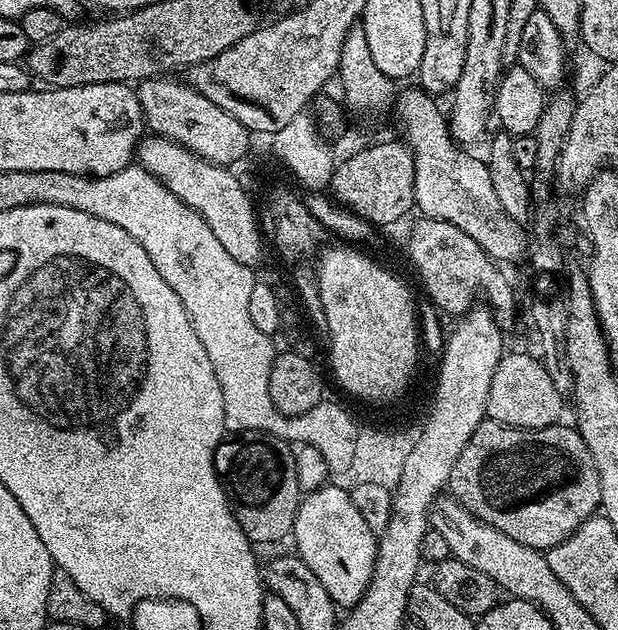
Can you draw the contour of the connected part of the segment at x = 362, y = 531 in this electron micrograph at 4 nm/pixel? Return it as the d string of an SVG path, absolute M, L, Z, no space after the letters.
M329 483L307 494L296 512L291 536L296 537L295 552L306 563L306 567L310 567L314 575L318 575L318 583L326 587L326 595L330 595L336 606L351 607L358 603L358 599L362 599L374 571L378 537L370 531L370 527L366 527L366 519L362 519L358 507L354 507L351 492L347 488L339 489L335 483Z

